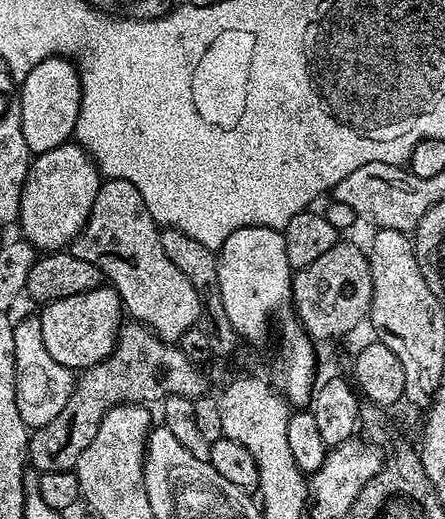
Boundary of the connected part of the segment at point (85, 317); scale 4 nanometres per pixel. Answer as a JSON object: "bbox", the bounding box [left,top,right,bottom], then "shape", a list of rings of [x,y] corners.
{"bbox":[40,284,124,372],"shape":[[[103,284],[76,296],[64,296],[64,300],[45,303],[41,310],[40,336],[44,336],[44,348],[48,348],[48,356],[56,364],[64,364],[69,370],[81,372],[103,362],[118,345],[124,307],[122,297],[109,285]]]}

